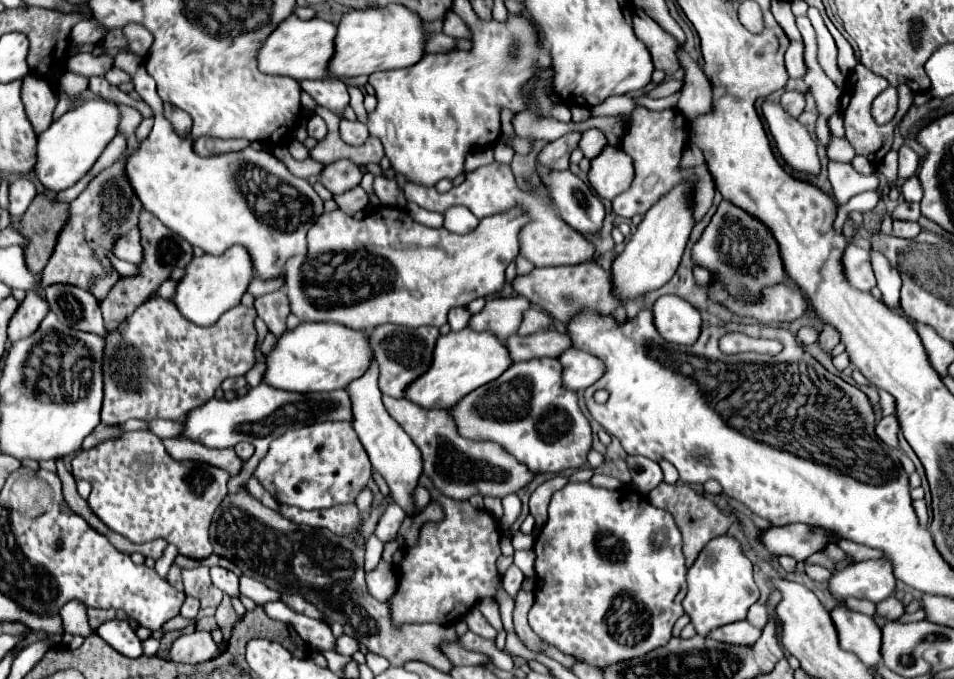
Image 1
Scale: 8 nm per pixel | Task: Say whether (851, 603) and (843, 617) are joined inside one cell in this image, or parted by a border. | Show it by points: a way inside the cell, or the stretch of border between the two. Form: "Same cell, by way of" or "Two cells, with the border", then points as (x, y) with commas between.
Two cells, with the border (844, 603), (848, 609), (853, 609), (868, 615), (868, 617), (872, 617), (881, 628)

